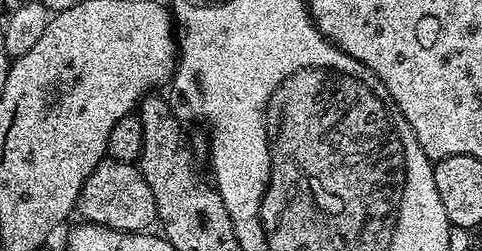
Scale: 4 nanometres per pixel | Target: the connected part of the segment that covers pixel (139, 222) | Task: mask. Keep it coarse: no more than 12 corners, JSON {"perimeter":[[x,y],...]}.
{"perimeter":[[109,157],[84,181],[85,222],[149,232],[156,197],[133,163]]}

